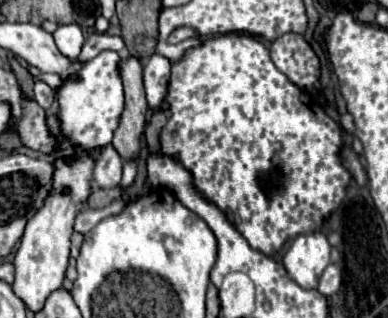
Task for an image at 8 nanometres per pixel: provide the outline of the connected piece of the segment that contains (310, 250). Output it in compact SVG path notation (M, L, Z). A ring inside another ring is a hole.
M312 232L294 238L282 264L298 286L304 290L316 288L324 268L330 264L330 244L326 236L322 232Z

